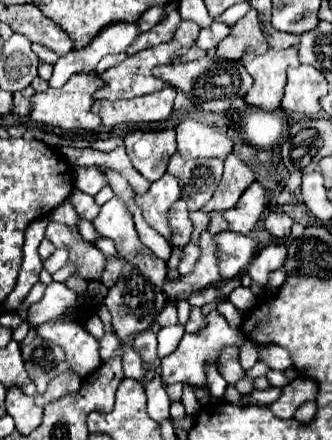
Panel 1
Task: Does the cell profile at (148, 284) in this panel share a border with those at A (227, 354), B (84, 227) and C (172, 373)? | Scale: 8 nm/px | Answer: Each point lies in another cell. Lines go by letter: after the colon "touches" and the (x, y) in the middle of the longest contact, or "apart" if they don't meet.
A: apart
B: touches (95, 228)
C: apart

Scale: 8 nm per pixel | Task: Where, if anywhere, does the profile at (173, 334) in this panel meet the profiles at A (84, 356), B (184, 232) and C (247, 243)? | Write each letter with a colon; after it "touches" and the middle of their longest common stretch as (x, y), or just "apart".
A: apart
B: apart
C: apart

